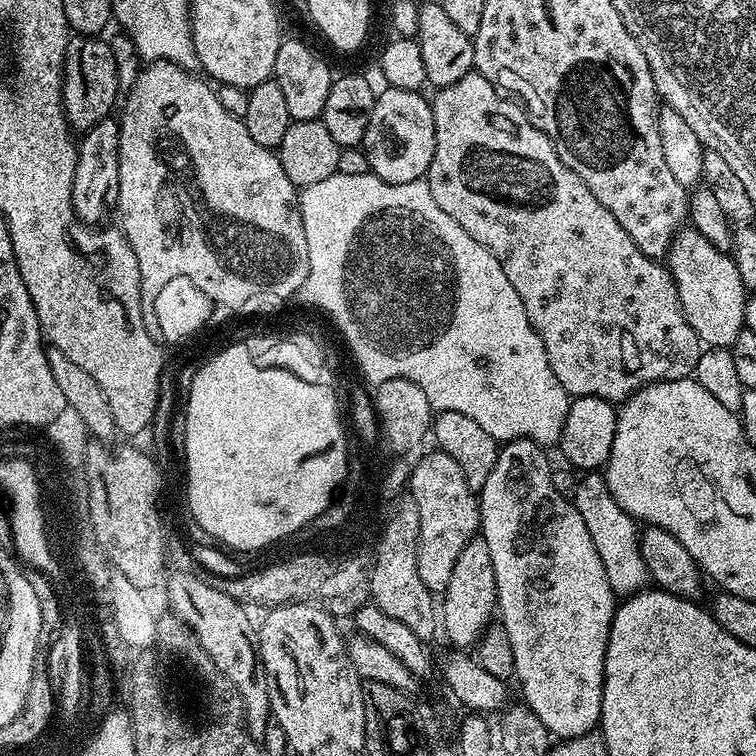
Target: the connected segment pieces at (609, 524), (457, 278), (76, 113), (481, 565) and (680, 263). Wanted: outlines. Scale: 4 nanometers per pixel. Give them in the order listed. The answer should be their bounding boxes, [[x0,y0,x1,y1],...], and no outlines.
[[572,470,649,597],[298,172,570,446],[64,35,122,134],[442,534,497,650],[666,226,749,349]]

